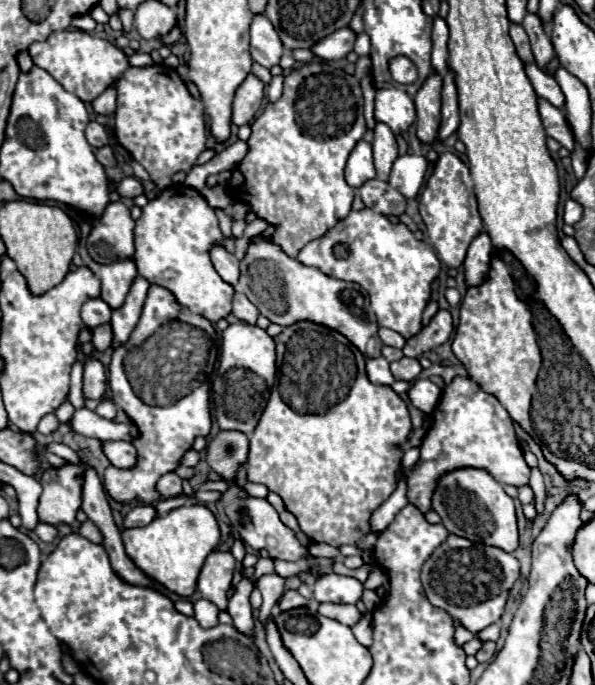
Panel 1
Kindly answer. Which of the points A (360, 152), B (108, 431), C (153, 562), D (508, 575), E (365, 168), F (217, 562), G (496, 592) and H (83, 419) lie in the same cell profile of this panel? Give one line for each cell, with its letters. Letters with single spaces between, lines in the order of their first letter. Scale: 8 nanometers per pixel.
A E
B H
C
D G
F

